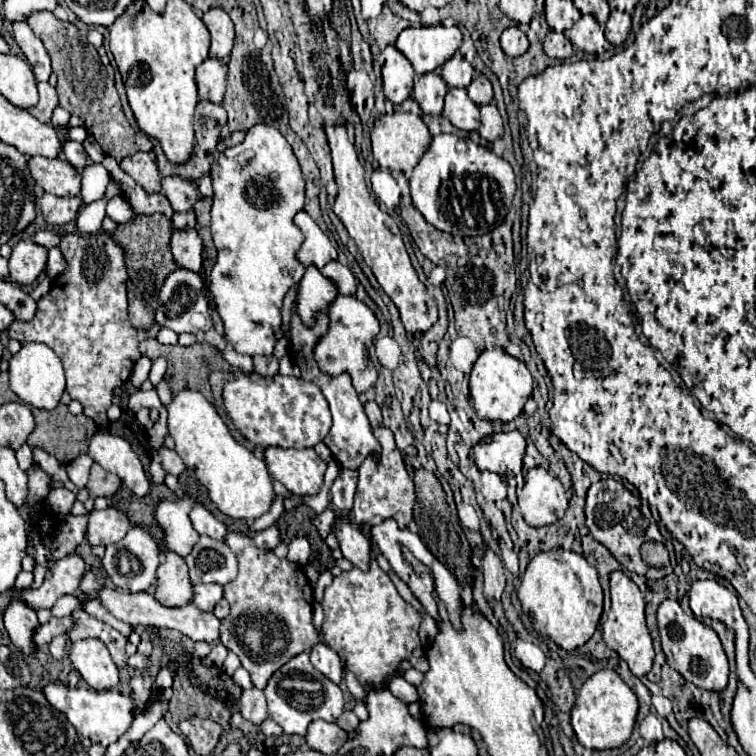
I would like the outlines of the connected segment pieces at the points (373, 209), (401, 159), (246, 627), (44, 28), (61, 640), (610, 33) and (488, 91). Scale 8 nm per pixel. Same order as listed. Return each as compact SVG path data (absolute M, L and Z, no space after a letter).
M330 126L330 128L326 128L326 134L328 134L328 142L330 142L330 154L332 154L332 162L334 162L334 176L336 176L336 184L338 184L338 196L336 196L336 202L332 206L334 214L346 226L348 234L356 242L364 262L374 272L382 290L390 296L390 300L400 310L402 324L404 324L406 332L414 334L414 332L430 330L438 322L436 300L428 294L426 286L418 280L418 274L416 274L416 270L410 262L410 256L408 256L406 248L404 248L398 224L392 220L392 216L388 212L382 212L378 208L376 200L370 196L366 180L364 180L364 176L366 176L364 168L358 160L354 144L350 142L350 138L346 134L346 128Z
M412 112L384 114L382 118L374 122L370 138L372 138L373 157L380 162L380 166L390 168L390 170L400 170L404 174L410 174L416 168L418 160L422 158L422 154L428 150L432 142L432 136L426 124L422 122L418 114L412 114Z
M228 532L224 542L238 558L238 576L224 586L224 598L230 604L230 614L220 624L220 642L240 658L242 666L252 676L252 684L258 690L264 690L270 676L280 666L284 666L284 662L292 660L300 652L310 652L312 646L320 642L318 630L312 624L312 604L314 604L312 586L308 578L302 574L298 564L290 562L288 558L276 558L274 552L260 550L250 536Z
M36 12L32 14L28 20L28 26L34 30L34 34L44 42L50 58L52 58L52 72L58 74L58 98L60 98L60 106L64 110L68 110L70 114L76 114L84 120L88 134L92 134L96 138L96 142L102 146L104 154L116 158L116 162L120 162L126 156L132 156L140 150L150 152L152 150L152 140L142 134L136 132L120 106L120 98L118 92L114 88L112 82L106 82L106 70L100 62L100 56L96 52L96 48L92 44L88 44L86 36L82 32L78 32L76 26L72 26L70 22L62 22L58 20L52 12Z
M60 634L60 636L56 636L56 638L50 642L48 650L50 650L50 654L52 654L56 660L60 660L60 658L64 656L66 642L68 642L68 634Z
M612 10L606 22L606 38L614 46L622 46L630 34L630 16L618 10Z
M478 74L466 90L468 90L468 96L472 98L472 102L476 102L478 106L488 104L494 98L492 84L490 84L490 80L484 74Z

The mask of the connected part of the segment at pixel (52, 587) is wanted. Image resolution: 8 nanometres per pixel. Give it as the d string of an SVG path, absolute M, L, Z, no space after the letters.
M76 552L68 554L50 566L44 584L38 590L24 590L16 594L16 598L28 602L34 610L52 608L58 598L76 592L84 572L86 572L86 564L82 556L78 556Z

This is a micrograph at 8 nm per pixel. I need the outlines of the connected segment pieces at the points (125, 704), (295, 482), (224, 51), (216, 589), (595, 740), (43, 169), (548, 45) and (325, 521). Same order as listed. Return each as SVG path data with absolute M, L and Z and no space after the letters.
M48 682L42 692L46 700L68 718L68 722L76 728L80 736L90 738L92 742L98 742L102 746L116 742L130 728L134 720L132 698L114 690L96 692L92 688L72 688L72 694L70 694L68 686L64 686L62 682Z
M266 448L264 462L270 474L278 482L282 482L292 494L314 496L322 488L326 462L320 460L312 448L304 450Z
M212 8L202 16L202 22L206 24L212 44L210 44L210 58L226 60L234 46L234 26L228 14L220 8Z
M196 584L194 586L194 604L200 610L212 612L220 600L222 600L222 586L220 584Z
M600 670L592 674L580 688L572 708L572 726L578 742L590 750L620 748L630 740L638 714L638 698L614 670Z
M34 156L28 160L30 174L36 184L44 188L44 192L60 196L60 198L72 198L80 196L80 172L72 168L66 160L62 158L42 158Z
M550 30L544 38L544 52L550 56L550 58L560 58L560 60L566 60L572 56L572 44L570 40L564 36L564 34L558 34L554 30Z
M326 508L322 514L318 514L318 516L314 518L314 526L318 528L318 532L320 532L322 538L326 538L326 536L330 534L332 522L334 522L334 512L332 512L332 508Z

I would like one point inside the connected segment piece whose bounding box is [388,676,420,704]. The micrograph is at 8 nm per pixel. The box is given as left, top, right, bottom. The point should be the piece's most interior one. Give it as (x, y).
(399, 687)

